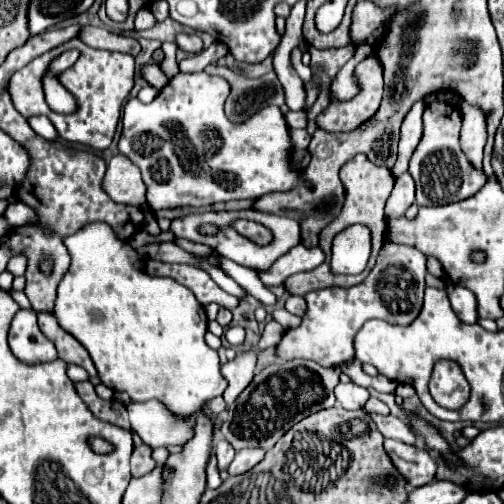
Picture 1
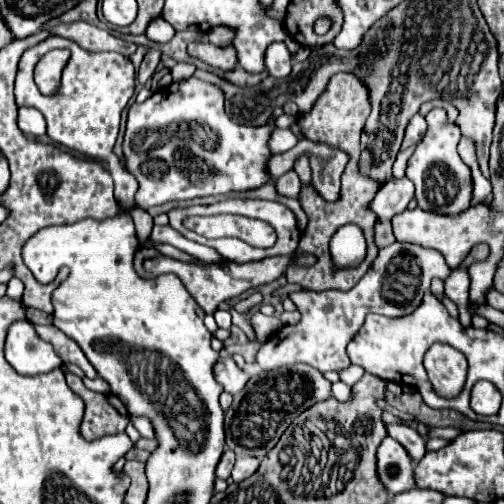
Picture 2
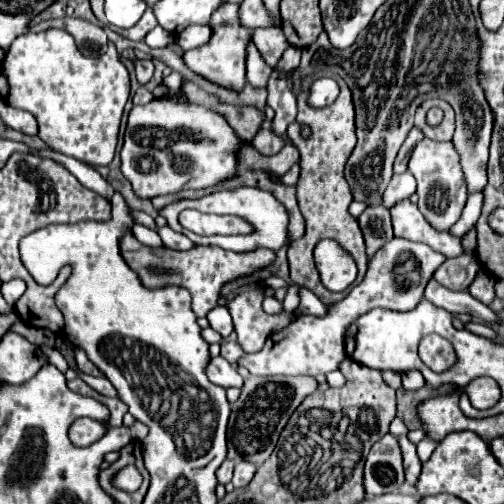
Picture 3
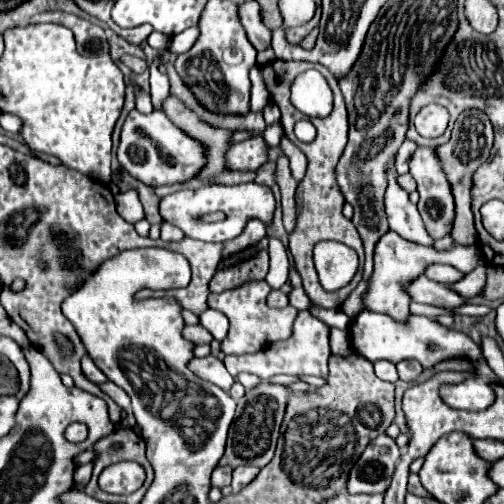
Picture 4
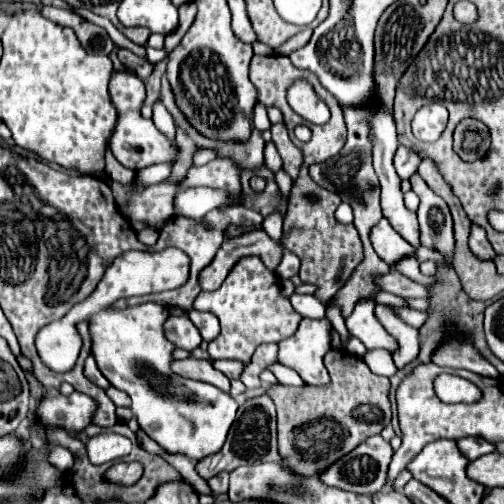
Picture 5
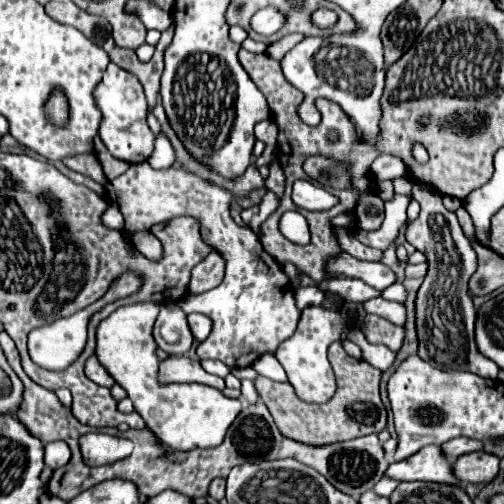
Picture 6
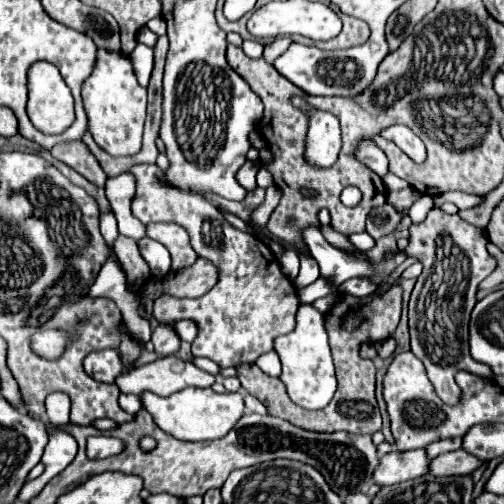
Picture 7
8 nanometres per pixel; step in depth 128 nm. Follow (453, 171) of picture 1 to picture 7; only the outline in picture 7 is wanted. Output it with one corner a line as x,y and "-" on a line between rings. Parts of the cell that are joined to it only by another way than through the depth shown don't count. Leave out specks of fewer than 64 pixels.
432,208
424,222
410,226
408,248
404,252
406,256
418,258
424,266
410,298
412,352
426,366
436,394
446,404
456,404
460,398
460,388
454,382
456,372
466,370
482,378
492,376
490,366
476,362
470,356
468,346
468,322
476,304
478,284
492,272
492,268
496,268
496,260
488,254
486,244
488,238
484,230
470,226
458,214
450,216
440,208

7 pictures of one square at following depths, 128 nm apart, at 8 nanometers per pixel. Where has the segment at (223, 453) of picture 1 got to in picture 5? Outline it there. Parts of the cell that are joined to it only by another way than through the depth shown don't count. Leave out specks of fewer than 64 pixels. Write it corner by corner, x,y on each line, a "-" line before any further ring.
220,472
220,474
212,476
212,478
208,480
208,484
210,484
210,488
212,488
212,492
214,492
216,496
222,494
222,492
228,492
228,472

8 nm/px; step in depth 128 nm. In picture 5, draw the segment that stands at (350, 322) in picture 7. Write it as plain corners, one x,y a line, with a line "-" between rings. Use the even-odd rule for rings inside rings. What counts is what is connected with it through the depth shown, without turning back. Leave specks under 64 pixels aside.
330,350
324,358
330,372
330,384
322,388
294,388
276,384
268,390
278,410
278,452
282,464
292,472
302,476
320,476
344,454
350,454
356,444
364,442
368,436
380,434
382,428
390,422
390,380
370,372
368,364
344,350
-
320,420
334,420
338,426
338,436
328,438
306,438
308,428
318,430

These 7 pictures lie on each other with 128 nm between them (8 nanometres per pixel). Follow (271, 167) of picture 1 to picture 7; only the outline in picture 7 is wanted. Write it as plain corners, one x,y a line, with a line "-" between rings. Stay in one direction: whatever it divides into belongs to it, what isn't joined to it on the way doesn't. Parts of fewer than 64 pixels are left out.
98,50
98,62
92,76
84,82
82,98
88,114
88,130
102,150
110,156
134,156
140,152
146,119
146,88
138,84
126,54

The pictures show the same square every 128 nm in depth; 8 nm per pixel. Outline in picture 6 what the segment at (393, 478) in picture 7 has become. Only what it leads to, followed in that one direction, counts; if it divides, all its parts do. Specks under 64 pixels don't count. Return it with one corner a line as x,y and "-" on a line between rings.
428,446
416,456
410,456
408,460
394,462
388,466
386,476
394,480
422,480
422,482
438,482
438,484
450,484
460,486
462,482
454,476
452,462
444,456
440,446

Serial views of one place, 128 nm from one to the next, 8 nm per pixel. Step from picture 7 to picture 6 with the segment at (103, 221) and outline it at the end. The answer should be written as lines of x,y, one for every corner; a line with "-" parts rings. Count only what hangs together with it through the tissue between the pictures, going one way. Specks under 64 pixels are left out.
110,204
110,208
104,212
102,220
104,220
104,224
106,224
106,226
110,226
110,228
124,230
124,218
122,218
120,210
116,208
116,204

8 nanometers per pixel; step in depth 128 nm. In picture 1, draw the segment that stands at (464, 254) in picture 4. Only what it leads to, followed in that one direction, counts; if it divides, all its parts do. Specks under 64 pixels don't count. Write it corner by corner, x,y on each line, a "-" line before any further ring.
386,242
378,254
376,266
362,284
352,288
326,288
314,290
304,296
308,302
308,312
302,324
294,330
286,330
278,346
278,356
282,360
306,358
320,366
340,366
354,358
354,336
366,320
378,318
388,324
408,326
416,320
422,310
424,298
424,276
426,276
426,256
412,246
402,246

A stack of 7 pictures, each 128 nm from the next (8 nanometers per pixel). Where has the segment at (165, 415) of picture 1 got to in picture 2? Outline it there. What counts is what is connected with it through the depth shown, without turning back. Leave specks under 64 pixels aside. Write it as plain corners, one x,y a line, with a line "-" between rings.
130,416
130,420
132,420
134,428
140,432
140,436
156,438
156,432
154,432
154,426
152,426
150,418
146,418
146,416

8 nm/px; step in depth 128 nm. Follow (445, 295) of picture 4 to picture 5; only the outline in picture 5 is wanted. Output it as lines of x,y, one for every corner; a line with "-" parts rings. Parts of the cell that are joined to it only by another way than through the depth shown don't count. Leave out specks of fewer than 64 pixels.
390,270
386,276
380,276
378,284
382,286
382,290
392,292
392,294
402,296
402,298
428,298
430,296
426,286
406,278
398,270

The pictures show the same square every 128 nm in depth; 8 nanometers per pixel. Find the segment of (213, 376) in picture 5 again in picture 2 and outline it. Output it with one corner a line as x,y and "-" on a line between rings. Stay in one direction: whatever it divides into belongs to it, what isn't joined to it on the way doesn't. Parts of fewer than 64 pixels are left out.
232,358
218,360
216,366
214,366
214,376
224,386
224,390
230,392
232,396
236,392
240,392
248,382
248,374
242,368
238,368

